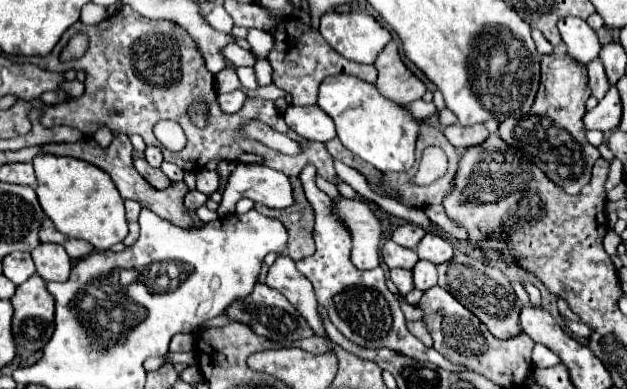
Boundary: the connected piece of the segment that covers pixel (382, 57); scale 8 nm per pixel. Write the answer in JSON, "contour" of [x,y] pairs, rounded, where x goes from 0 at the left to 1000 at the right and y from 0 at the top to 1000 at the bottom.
{"contour":[[[625,103],[616,113],[616,123],[603,139],[596,170],[603,175],[603,206],[600,226],[616,242],[616,252],[648,272],[667,252],[676,247],[679,221],[673,206],[667,206],[641,159],[635,139],[635,113]]]}

